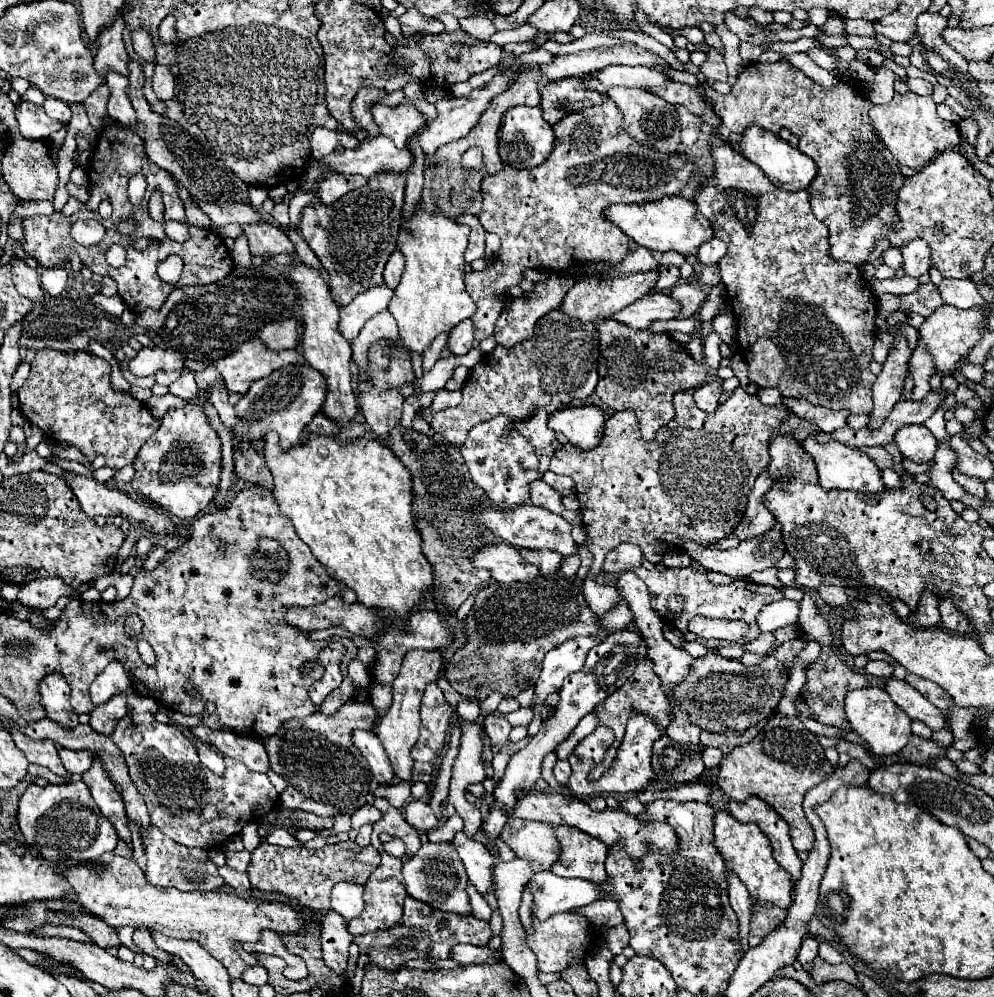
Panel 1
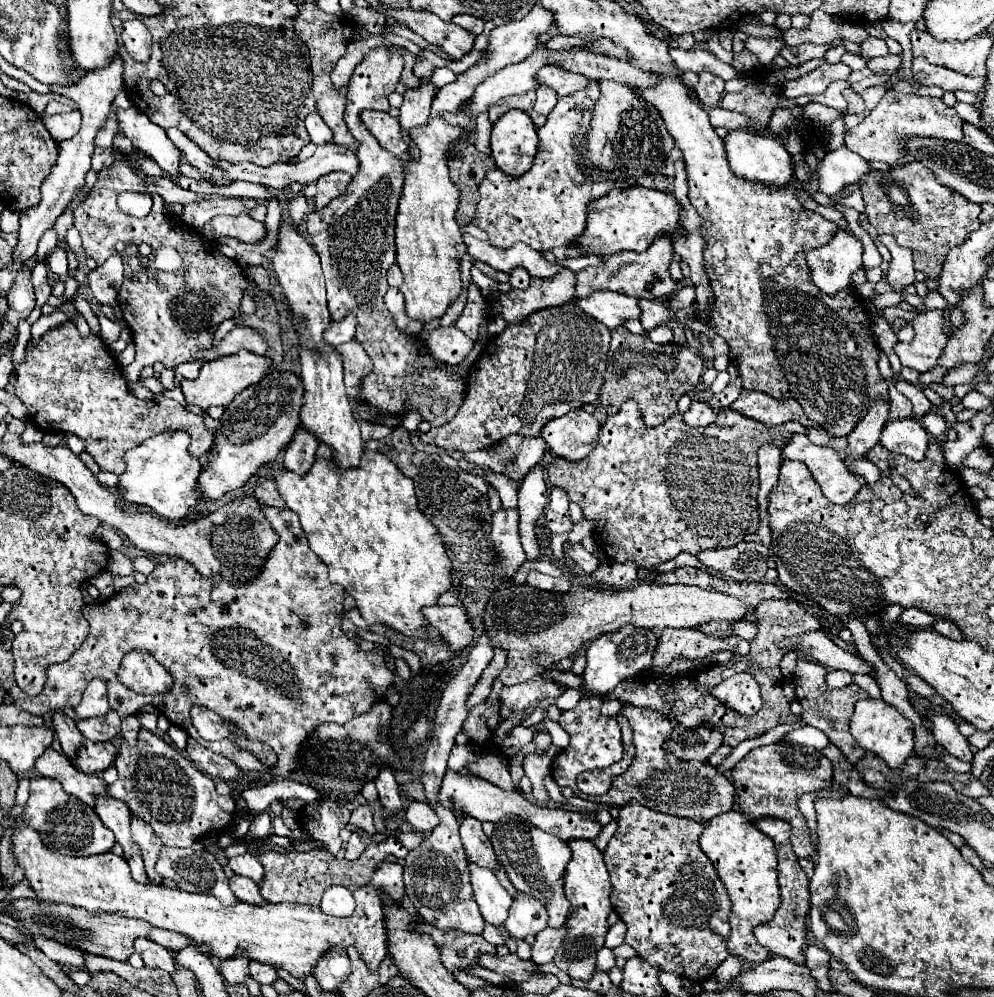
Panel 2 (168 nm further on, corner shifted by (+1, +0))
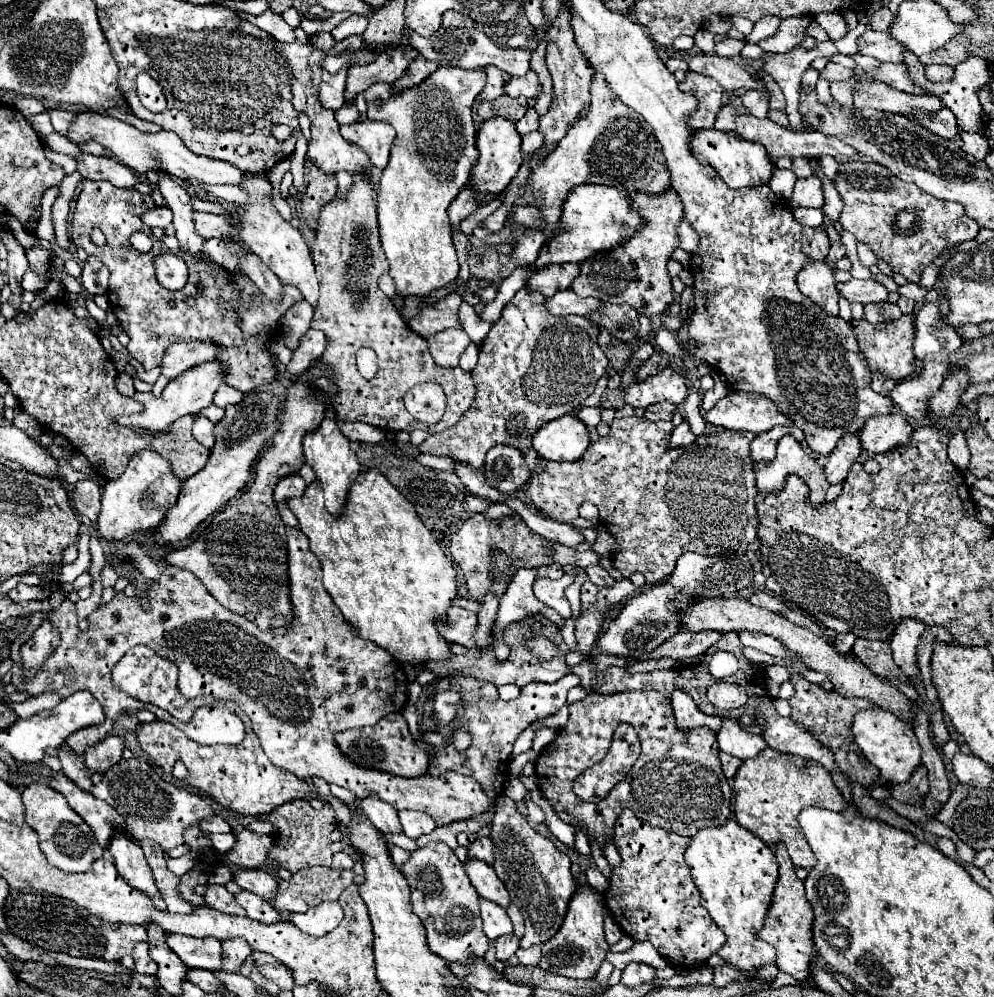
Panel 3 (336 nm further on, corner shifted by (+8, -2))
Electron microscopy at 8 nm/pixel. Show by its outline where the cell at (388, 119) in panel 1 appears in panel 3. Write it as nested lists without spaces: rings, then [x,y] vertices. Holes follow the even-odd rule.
[[[365,119],[365,121],[351,123],[351,125],[343,125],[341,135],[347,141],[361,147],[369,155],[375,167],[385,169],[385,165],[389,163],[391,145],[395,141],[395,133],[389,123],[383,123],[383,121],[377,123],[377,121]]]

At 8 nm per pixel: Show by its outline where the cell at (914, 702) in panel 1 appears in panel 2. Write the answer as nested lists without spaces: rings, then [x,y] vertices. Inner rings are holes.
[[[930,711],[926,715],[932,725],[934,725],[934,739],[938,745],[942,745],[950,755],[966,761],[966,763],[972,763],[972,757],[974,753],[970,751],[970,745],[966,741],[966,737],[962,737],[962,733],[958,731],[958,725],[946,717],[946,715],[938,715],[934,711]]]

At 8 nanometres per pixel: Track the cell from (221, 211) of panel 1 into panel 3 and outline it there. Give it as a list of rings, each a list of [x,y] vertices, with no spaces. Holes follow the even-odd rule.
[[[83,155],[77,161],[77,171],[87,179],[107,179],[117,187],[125,187],[125,189],[135,189],[135,185],[141,181],[129,167],[109,157]]]

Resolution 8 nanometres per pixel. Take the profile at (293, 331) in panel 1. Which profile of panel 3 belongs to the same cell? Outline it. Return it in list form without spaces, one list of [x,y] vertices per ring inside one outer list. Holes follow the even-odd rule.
[[[187,341],[187,343],[173,343],[163,357],[163,375],[167,379],[175,379],[179,373],[185,373],[187,369],[215,361],[221,353],[221,345],[213,341]]]

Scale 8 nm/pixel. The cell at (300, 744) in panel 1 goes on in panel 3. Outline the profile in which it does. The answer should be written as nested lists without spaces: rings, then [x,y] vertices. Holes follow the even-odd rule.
[[[389,713],[377,725],[371,727],[359,727],[335,733],[335,743],[347,759],[365,769],[377,769],[399,777],[421,777],[427,773],[429,767],[427,753],[419,749],[411,739],[407,721],[403,719],[401,713]]]

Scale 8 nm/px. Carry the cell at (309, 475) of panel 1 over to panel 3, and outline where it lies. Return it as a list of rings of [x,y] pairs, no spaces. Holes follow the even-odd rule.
[[[365,469],[359,473],[349,489],[341,515],[331,515],[323,505],[323,491],[319,481],[313,481],[303,497],[289,499],[287,507],[299,519],[299,529],[307,535],[311,551],[321,561],[323,585],[333,597],[343,617],[355,625],[363,639],[371,639],[387,649],[399,661],[429,661],[449,657],[449,643],[437,633],[435,621],[445,617],[451,601],[457,597],[457,573],[453,563],[445,557],[439,543],[423,525],[415,507],[399,493],[391,481],[377,469]]]

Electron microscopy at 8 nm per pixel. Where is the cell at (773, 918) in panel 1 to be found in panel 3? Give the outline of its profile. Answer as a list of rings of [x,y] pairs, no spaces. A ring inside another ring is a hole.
[[[777,843],[773,847],[777,853],[777,863],[779,863],[779,881],[773,891],[771,907],[765,917],[765,927],[757,931],[757,937],[771,943],[777,949],[777,959],[775,965],[783,971],[793,975],[797,981],[805,981],[809,977],[809,963],[813,961],[815,949],[813,949],[813,939],[811,939],[811,921],[813,921],[813,907],[809,905],[809,899],[805,897],[803,891],[803,881],[795,875],[795,867],[787,855],[787,849],[783,843]]]

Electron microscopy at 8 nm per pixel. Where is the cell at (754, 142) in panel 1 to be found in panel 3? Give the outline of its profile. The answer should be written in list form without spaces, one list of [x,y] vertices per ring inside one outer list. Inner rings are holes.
[[[699,129],[693,135],[693,147],[691,151],[697,155],[699,161],[709,163],[711,167],[717,169],[721,179],[727,183],[731,189],[741,189],[741,187],[757,187],[769,183],[773,177],[773,163],[765,147],[743,141],[737,137],[733,131],[717,131],[717,129]]]

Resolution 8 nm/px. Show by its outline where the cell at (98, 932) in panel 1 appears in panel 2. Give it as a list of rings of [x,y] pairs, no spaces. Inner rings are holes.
[[[18,899],[12,901],[10,911],[16,919],[20,919],[20,923],[32,933],[32,935],[40,935],[46,939],[54,939],[58,943],[64,943],[68,947],[76,947],[84,953],[92,953],[92,955],[102,955],[102,957],[110,957],[110,959],[118,959],[118,961],[128,961],[128,957],[134,953],[134,939],[138,937],[146,937],[158,945],[162,945],[168,951],[180,951],[188,945],[194,945],[200,953],[210,955],[208,947],[192,943],[192,939],[188,939],[186,935],[168,931],[168,929],[158,929],[152,927],[150,923],[144,923],[140,919],[128,919],[128,917],[120,917],[120,915],[110,915],[110,913],[88,913],[82,907],[72,907],[72,905],[64,905],[64,903],[52,903],[52,901],[44,901],[44,899]]]

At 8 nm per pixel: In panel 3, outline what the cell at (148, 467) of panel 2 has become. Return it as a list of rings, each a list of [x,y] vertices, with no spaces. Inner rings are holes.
[[[145,449],[129,459],[127,469],[121,477],[111,479],[103,487],[101,513],[99,513],[99,533],[105,539],[123,539],[141,529],[155,529],[165,519],[167,511],[175,505],[183,481],[173,473],[171,461],[159,453]]]

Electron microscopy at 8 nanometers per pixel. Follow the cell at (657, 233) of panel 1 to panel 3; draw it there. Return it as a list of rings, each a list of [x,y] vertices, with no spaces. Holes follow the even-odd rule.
[[[581,185],[575,189],[563,205],[561,221],[565,221],[565,229],[555,233],[549,243],[541,249],[535,267],[547,267],[555,263],[583,263],[593,257],[597,251],[605,251],[617,245],[623,245],[645,225],[645,219],[633,209],[633,197],[627,195],[623,187],[607,187],[607,185]]]

